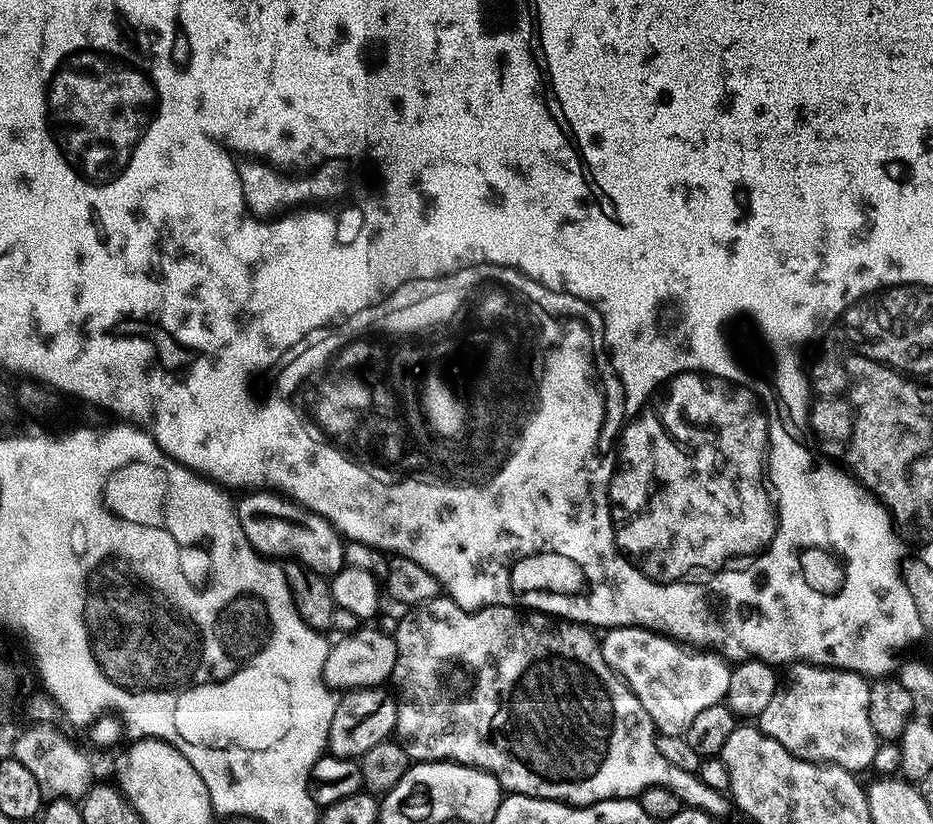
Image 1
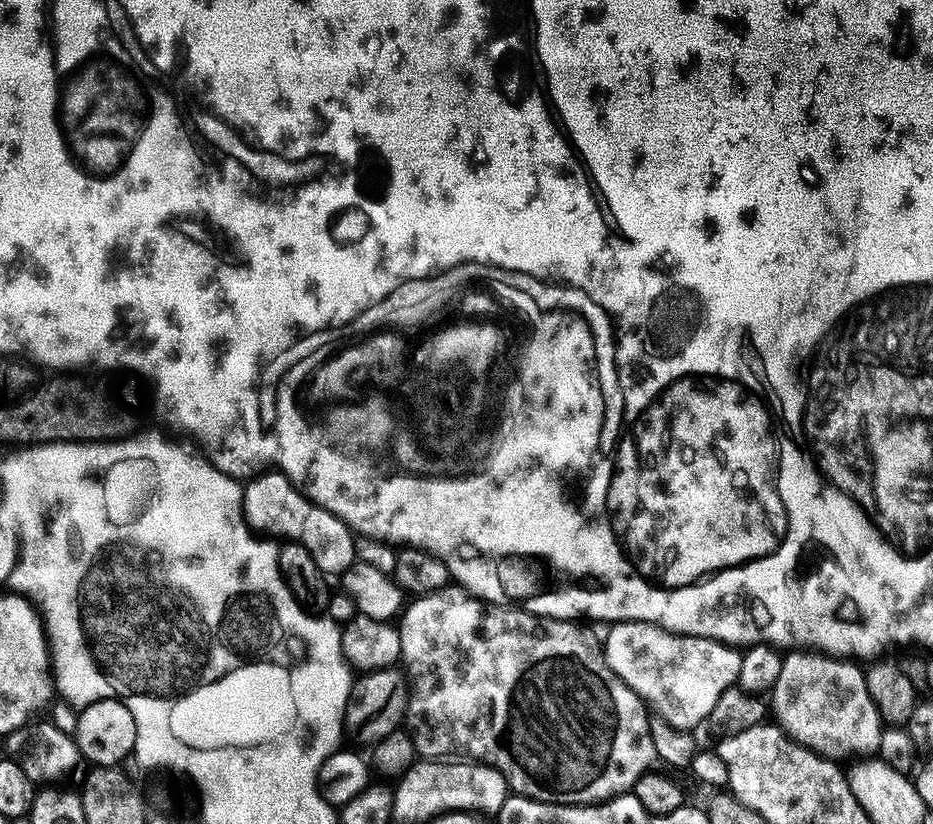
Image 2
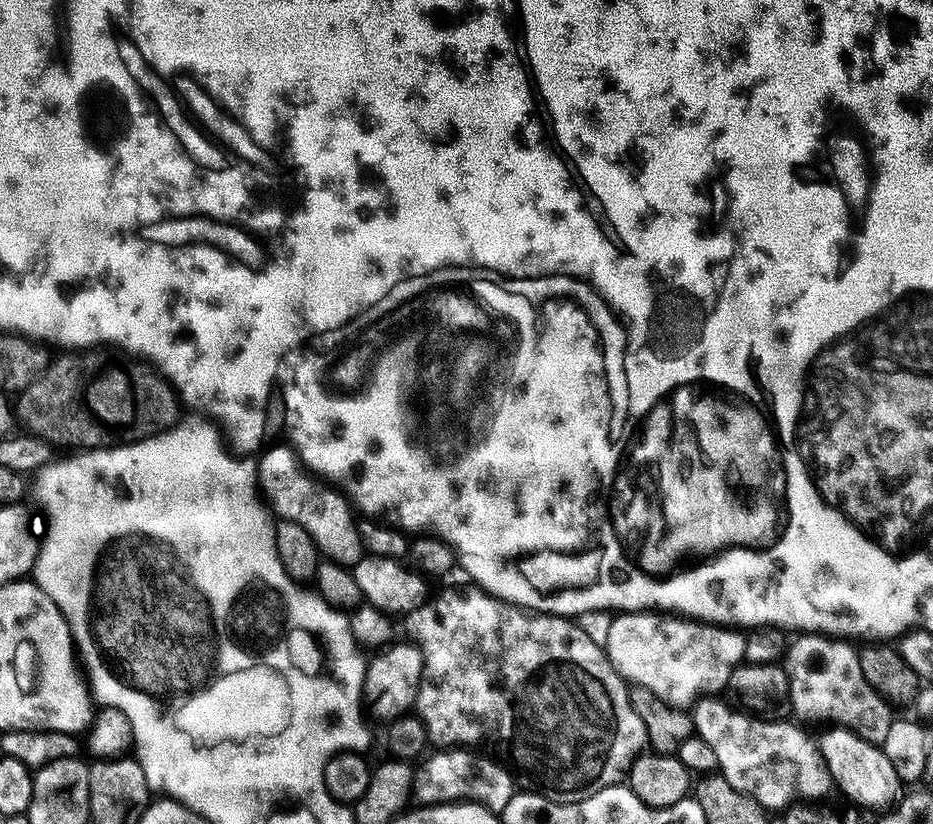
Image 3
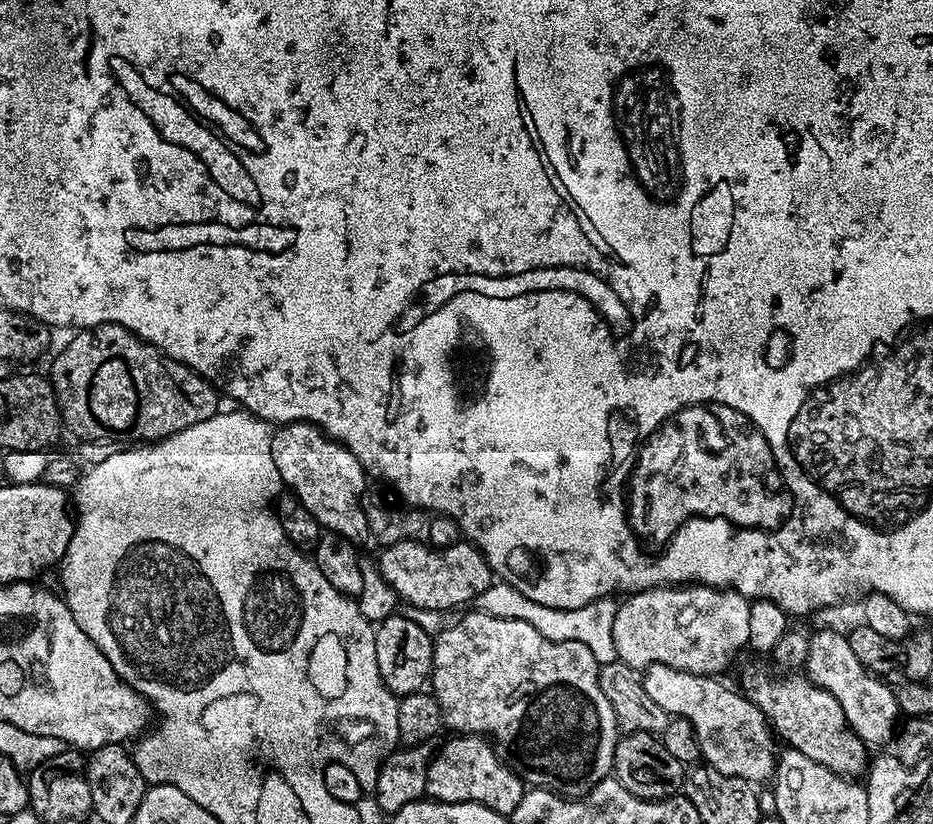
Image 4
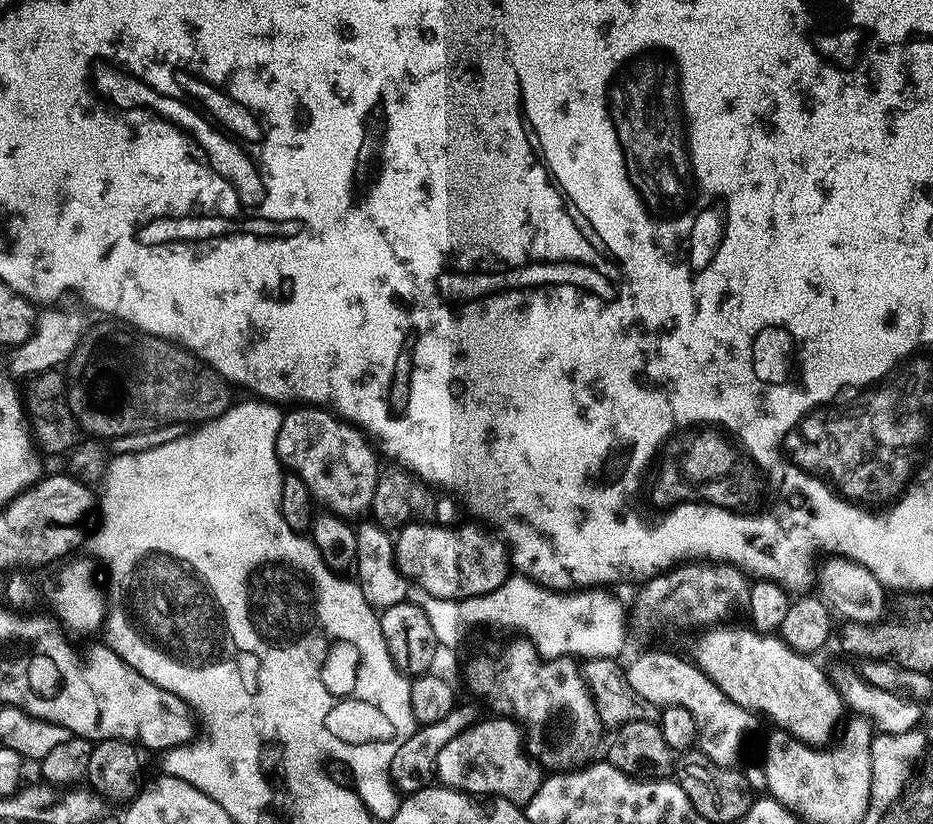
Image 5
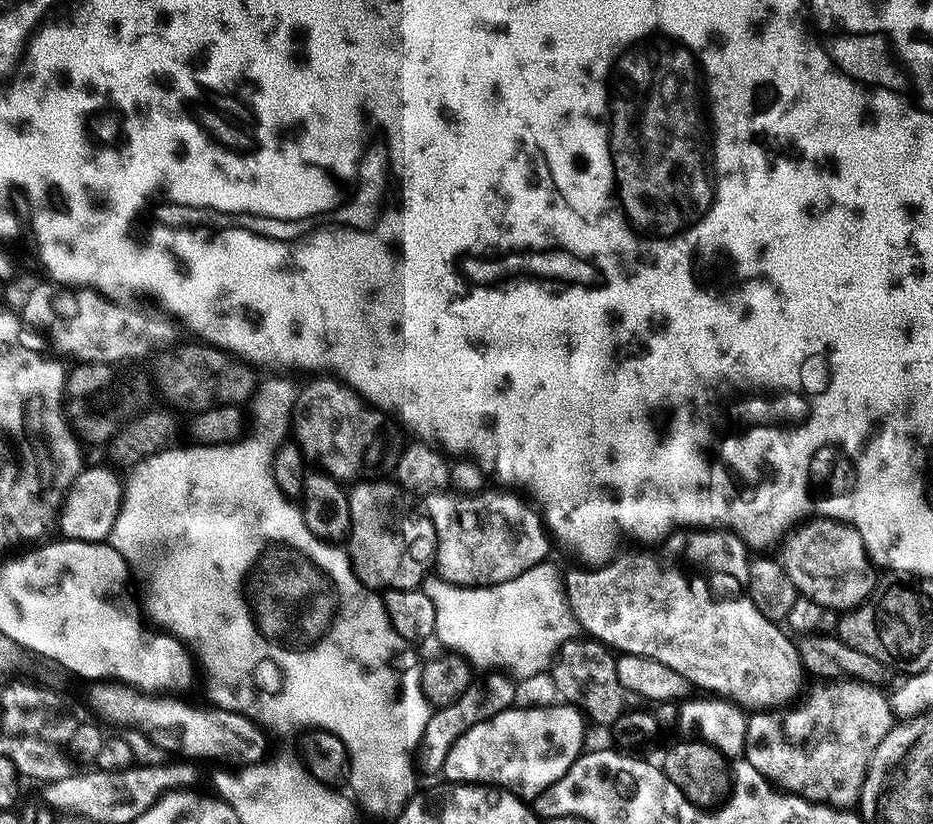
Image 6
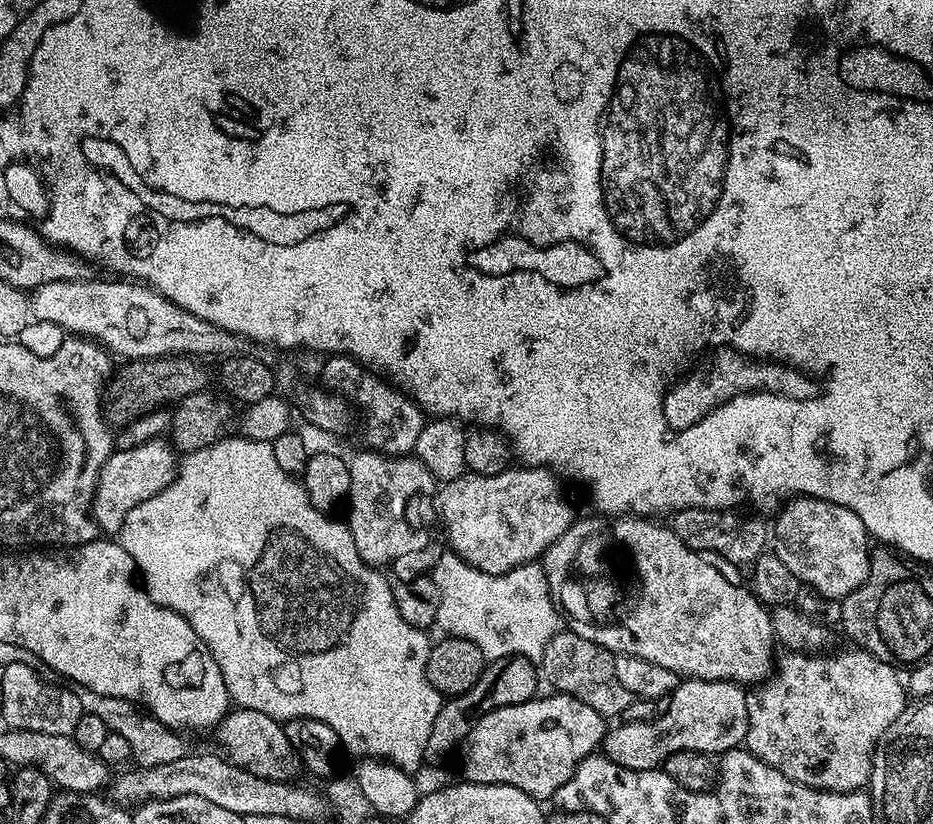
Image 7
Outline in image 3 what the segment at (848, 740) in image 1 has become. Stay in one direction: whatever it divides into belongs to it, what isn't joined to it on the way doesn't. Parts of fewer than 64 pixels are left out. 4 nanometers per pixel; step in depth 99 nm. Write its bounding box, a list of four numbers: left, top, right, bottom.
[786,634,894,746]

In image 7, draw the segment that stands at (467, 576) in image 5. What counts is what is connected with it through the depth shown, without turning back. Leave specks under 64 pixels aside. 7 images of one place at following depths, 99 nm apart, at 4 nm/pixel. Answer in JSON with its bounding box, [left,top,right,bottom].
[434,466,574,576]

